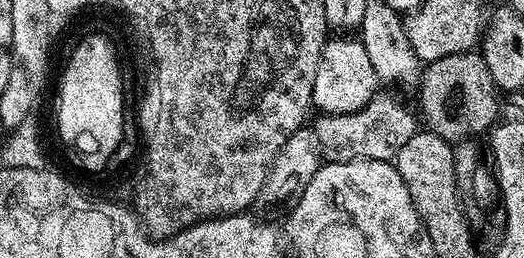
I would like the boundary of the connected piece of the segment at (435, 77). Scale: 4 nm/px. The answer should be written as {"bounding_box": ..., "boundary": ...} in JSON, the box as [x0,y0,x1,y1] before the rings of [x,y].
{"bounding_box":[416,50,500,145],"boundary":[[[477,50],[452,53],[425,64],[421,68],[417,87],[416,107],[425,130],[436,133],[436,137],[444,137],[444,141],[452,145],[474,137],[470,135],[480,131],[489,132],[499,122],[500,92],[492,81],[492,73],[488,73],[488,65],[484,65],[484,57]]]}

